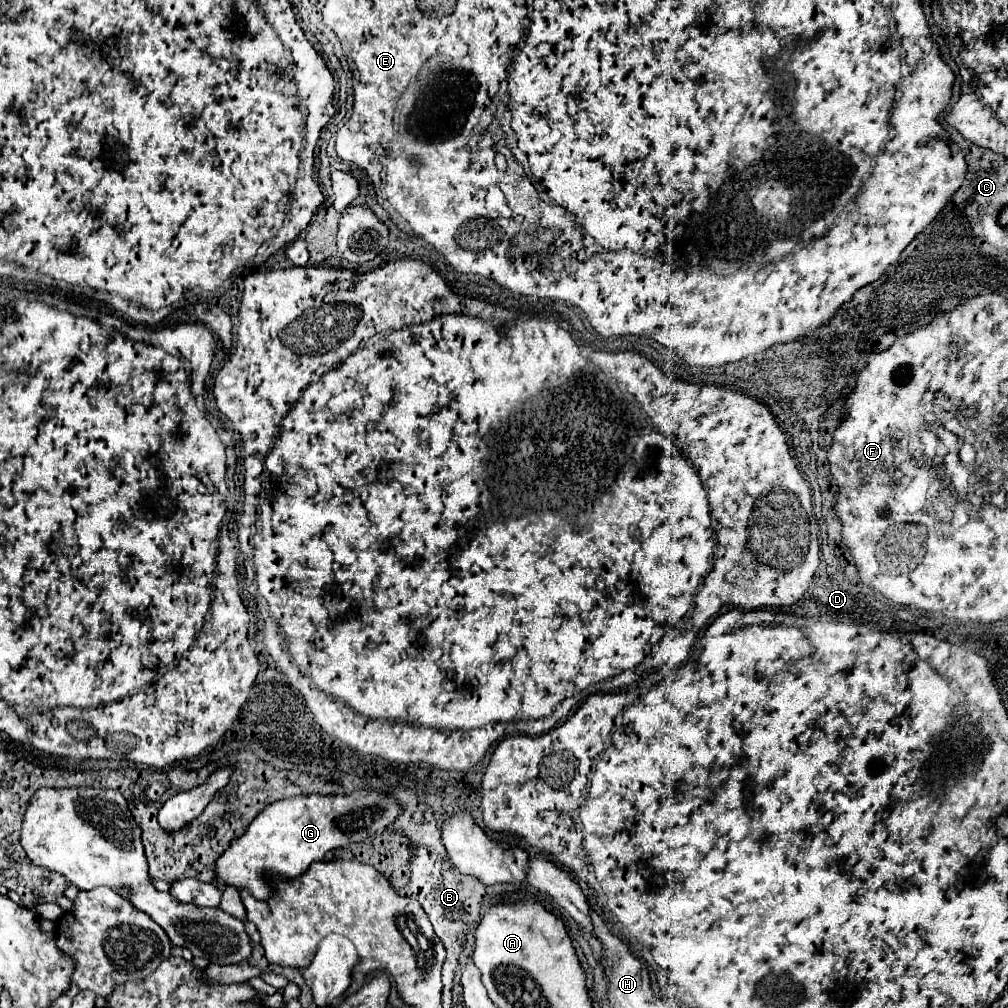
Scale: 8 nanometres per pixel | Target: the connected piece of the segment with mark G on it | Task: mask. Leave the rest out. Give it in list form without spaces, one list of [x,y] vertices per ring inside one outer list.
[[[356,790],[350,794],[306,794],[276,800],[266,806],[244,836],[232,840],[230,848],[216,862],[216,882],[248,888],[254,898],[268,900],[272,886],[266,874],[296,878],[308,870],[314,860],[324,860],[326,852],[348,844],[364,842],[366,838],[384,832],[400,816],[402,804],[394,796],[376,790]]]

